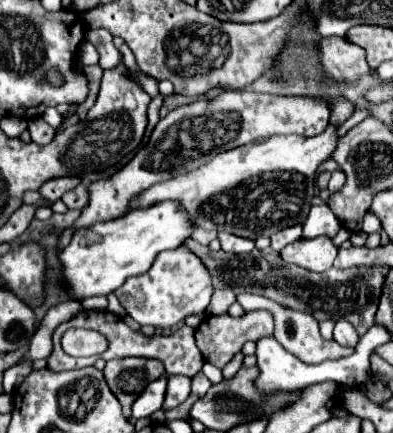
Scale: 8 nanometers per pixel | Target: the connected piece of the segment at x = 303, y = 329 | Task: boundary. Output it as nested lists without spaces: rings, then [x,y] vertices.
[[[240,294],[240,296],[238,296],[238,302],[240,302],[240,306],[242,306],[244,310],[268,310],[268,312],[272,312],[274,324],[276,324],[276,328],[274,328],[274,338],[276,338],[290,354],[294,354],[296,358],[300,358],[300,360],[306,362],[306,364],[320,364],[320,362],[324,362],[324,360],[344,358],[344,356],[348,356],[348,354],[354,352],[354,348],[344,348],[344,346],[340,346],[336,340],[326,340],[326,338],[322,338],[322,334],[320,334],[320,330],[318,330],[318,320],[312,318],[312,316],[308,316],[308,314],[304,314],[304,312],[290,310],[290,308],[286,308],[286,306],[280,306],[278,302],[272,302],[272,300],[264,298],[264,296],[256,296],[256,294]]]

